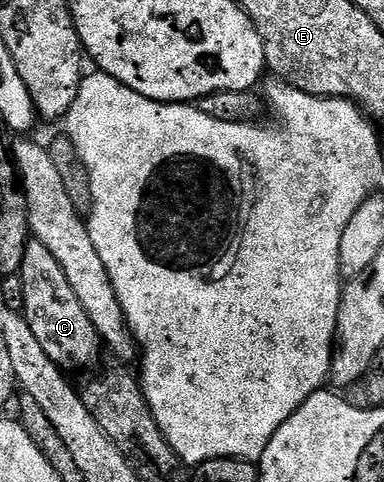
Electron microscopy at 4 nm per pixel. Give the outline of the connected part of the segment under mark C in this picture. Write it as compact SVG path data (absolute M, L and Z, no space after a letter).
M32 238L28 242L27 245L23 245L22 260L18 265L18 275L24 282L24 306L21 313L26 317L32 334L36 334L36 342L44 346L44 354L48 354L48 358L52 358L52 362L56 362L58 368L67 374L82 372L85 368L92 367L101 358L102 352L104 356L103 342L98 337L96 326L92 326L84 306L80 306L80 302L76 299L76 293L72 290L56 258L53 258L38 240Z

